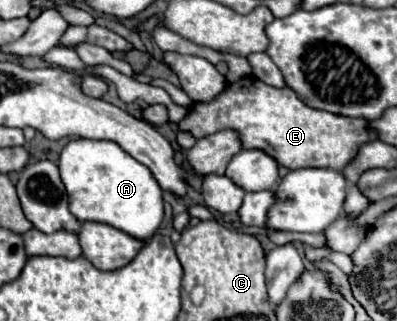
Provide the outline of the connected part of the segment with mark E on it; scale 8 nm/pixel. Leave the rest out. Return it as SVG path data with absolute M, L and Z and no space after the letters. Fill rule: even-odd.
M253 77L229 83L227 89L213 101L195 103L177 127L179 131L191 133L195 139L221 129L233 129L243 149L265 151L277 161L277 165L287 167L289 171L303 167L329 167L341 171L341 165L353 157L353 149L357 149L361 141L375 139L373 133L365 129L365 119L337 117L333 113L309 109L289 87L277 89Z

